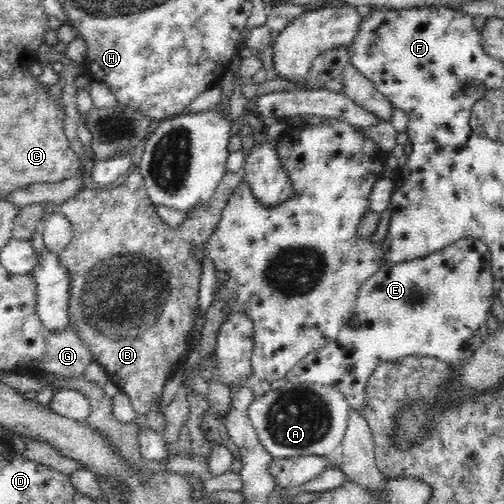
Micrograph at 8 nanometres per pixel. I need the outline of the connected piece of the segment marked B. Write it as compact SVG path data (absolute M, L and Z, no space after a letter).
M134 170L130 175L118 183L108 187L108 189L97 188L90 185L89 188L82 189L74 198L66 199L66 202L61 204L60 213L62 213L68 221L72 224L74 234L72 234L72 241L66 246L60 254L60 261L68 267L70 273L72 292L70 292L70 310L69 310L69 324L80 335L80 338L90 347L94 355L94 361L100 364L111 377L111 382L119 387L119 390L125 392L131 400L131 406L136 413L145 415L154 402L158 402L165 384L170 380L177 379L179 373L184 371L184 366L188 362L189 350L192 350L192 333L193 326L196 326L198 316L198 297L200 288L200 275L202 274L202 260L196 258L196 246L205 246L208 248L212 234L216 232L216 227L220 224L222 211L227 207L228 201L232 193L240 186L244 180L244 173L239 171L226 171L222 177L216 192L212 198L204 204L196 207L188 214L182 229L177 232L172 230L170 226L164 224L163 220L158 215L157 205L155 205L148 196L144 177L138 170Z

